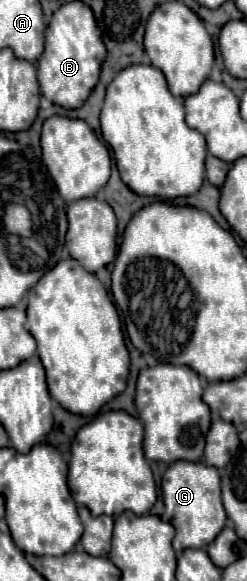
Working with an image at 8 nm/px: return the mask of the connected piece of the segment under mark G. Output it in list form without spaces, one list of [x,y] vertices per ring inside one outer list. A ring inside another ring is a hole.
[[[177,460],[169,464],[161,478],[161,491],[164,502],[162,519],[175,526],[173,548],[177,552],[185,548],[205,548],[213,538],[221,532],[227,522],[223,504],[221,504],[221,488],[219,488],[219,472],[213,466],[203,462]]]

